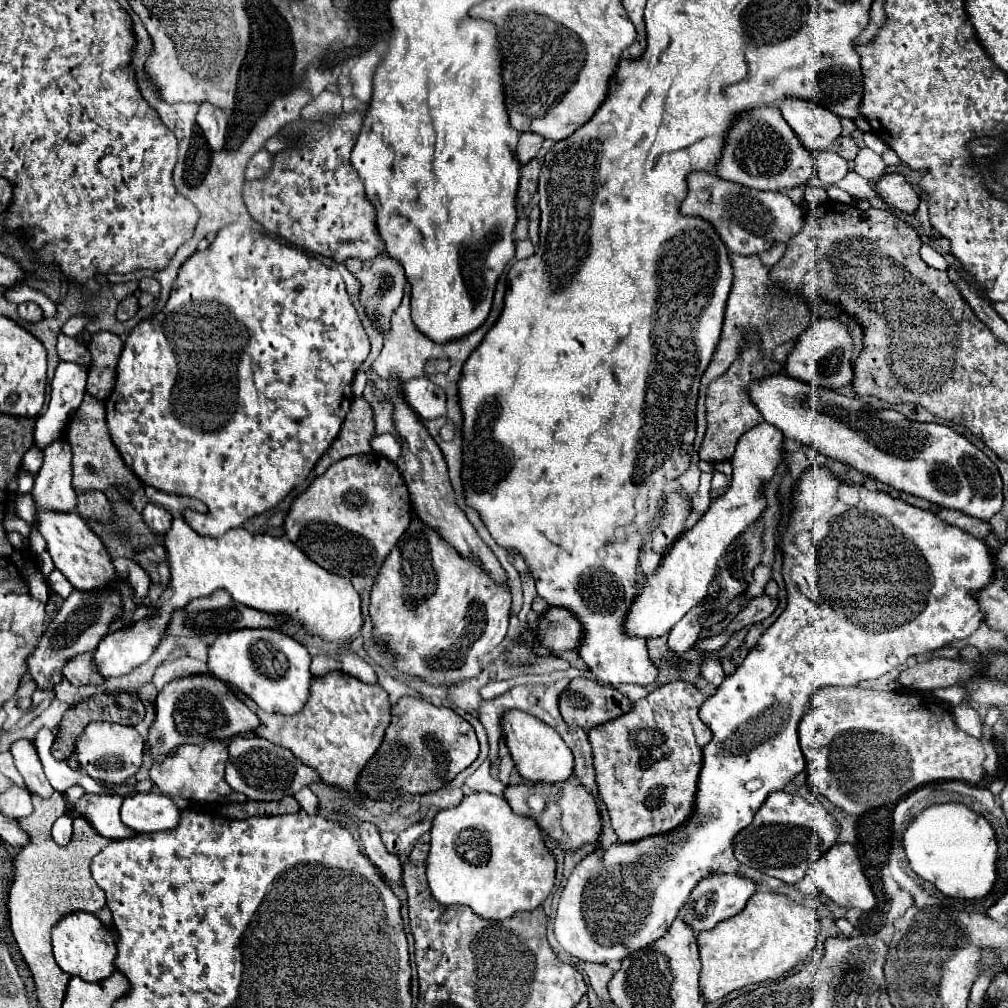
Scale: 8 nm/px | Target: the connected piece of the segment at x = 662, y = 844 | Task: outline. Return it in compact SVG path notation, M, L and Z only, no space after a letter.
M807 467L803 471L803 475L799 477L793 493L789 495L789 501L787 501L789 513L787 513L787 519L781 523L781 529L777 533L777 547L781 549L781 555L783 555L781 575L783 575L785 587L787 587L787 607L777 617L777 621L759 637L757 645L747 653L745 661L737 667L737 671L733 675L725 677L725 681L719 685L715 695L711 695L703 703L703 707L699 711L699 719L705 725L709 725L713 737L703 747L703 765L701 765L701 771L699 771L695 805L693 805L693 813L691 813L689 821L675 827L673 831L659 833L659 835L649 835L649 837L643 837L639 841L615 843L615 845L611 845L607 849L597 847L583 861L579 861L577 867L573 869L573 873L569 875L567 885L565 885L565 889L561 893L561 899L559 899L557 915L555 915L555 937L561 943L561 947L565 951L569 951L571 955L575 955L577 959L589 961L589 963L621 961L629 953L651 945L653 941L657 941L661 935L665 935L669 931L669 927L673 925L679 909L685 905L685 901L689 899L689 893L697 887L697 883L719 871L717 857L723 855L733 845L733 837L753 821L755 813L763 807L765 799L771 793L783 791L785 785L805 769L805 757L803 757L803 751L801 751L799 741L797 741L797 725L799 725L803 713L807 711L811 693L817 687L823 687L823 685L857 685L857 683L867 681L867 679L879 679L881 675L889 673L891 669L903 667L907 657L935 651L935 649L939 649L943 645L949 645L955 639L965 639L981 625L985 615L979 609L977 595L995 577L995 551L983 539L975 539L973 535L969 535L969 533L965 533L965 531L961 531L957 527L947 525L933 511L913 507L913 505L909 505L909 503L905 503L901 499L891 497L885 491L869 491L867 487L857 485L859 501L855 505L843 503L839 499L839 483L841 481L833 475L831 469L827 469L827 467Z

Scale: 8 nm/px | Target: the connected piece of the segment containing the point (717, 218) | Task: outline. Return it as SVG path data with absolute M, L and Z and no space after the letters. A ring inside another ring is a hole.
M691 171L687 175L687 197L679 211L685 217L699 217L713 225L721 241L741 255L755 255L767 251L775 241L789 241L805 225L805 215L787 195L779 191L757 191L745 185L721 179L707 171Z

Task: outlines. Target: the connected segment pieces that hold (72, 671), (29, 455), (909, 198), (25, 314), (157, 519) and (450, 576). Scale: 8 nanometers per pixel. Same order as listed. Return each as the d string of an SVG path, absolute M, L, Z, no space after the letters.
M81 653L65 661L63 677L75 687L103 683L103 677L97 677L97 669L93 669L91 665L91 653Z
M35 445L25 453L25 457L23 457L23 469L27 469L29 473L37 473L39 471L39 467L41 467L41 463L43 463L43 451L39 451Z
M883 175L881 181L875 185L877 187L877 195L895 211L901 213L915 213L917 205L919 205L919 195L915 193L915 189L905 181L903 175Z
M33 301L21 303L19 305L19 317L23 321L27 321L27 323L37 323L37 321L43 319L43 309L37 303L33 303Z
M149 503L149 505L143 509L143 521L145 521L155 533L159 533L159 535L163 535L163 533L169 531L171 519L173 519L173 517L171 517L169 511L165 511L165 509L161 509L161 507L153 505L153 503Z
M419 517L411 519L409 527L383 561L375 585L371 589L369 613L375 623L375 635L381 643L387 637L391 649L397 651L397 669L423 677L431 685L453 685L457 681L479 675L479 659L497 647L507 635L511 611L511 591L505 583L493 581L493 577L475 561L461 555L449 545L433 527Z

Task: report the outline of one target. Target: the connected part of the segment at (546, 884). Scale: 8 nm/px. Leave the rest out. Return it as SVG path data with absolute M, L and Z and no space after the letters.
M471 793L453 809L443 809L433 817L431 851L427 857L427 881L437 903L467 905L479 917L503 921L519 911L537 909L551 893L555 883L555 855L547 849L537 821L515 815L503 797L491 793Z

